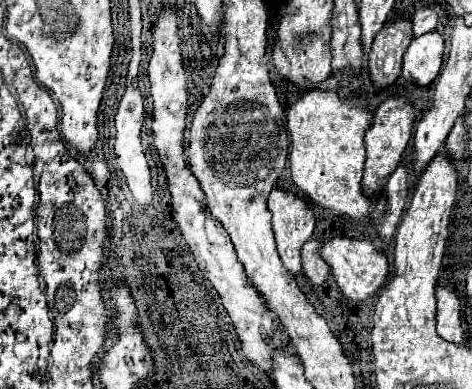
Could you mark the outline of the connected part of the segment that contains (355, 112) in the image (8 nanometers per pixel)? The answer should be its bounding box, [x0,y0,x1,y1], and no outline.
[287,91,383,223]

